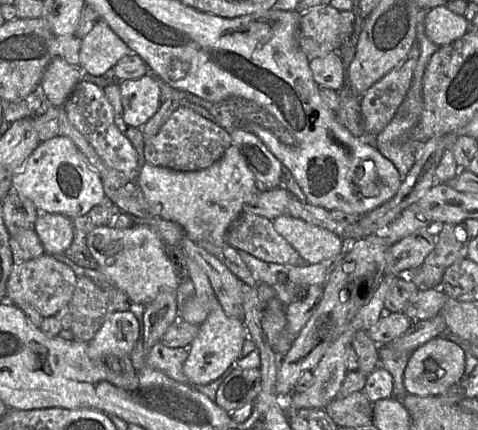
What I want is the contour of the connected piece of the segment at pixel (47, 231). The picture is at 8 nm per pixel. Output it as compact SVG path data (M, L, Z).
M39 212L34 230L48 255L64 254L73 240L72 219L61 214Z

